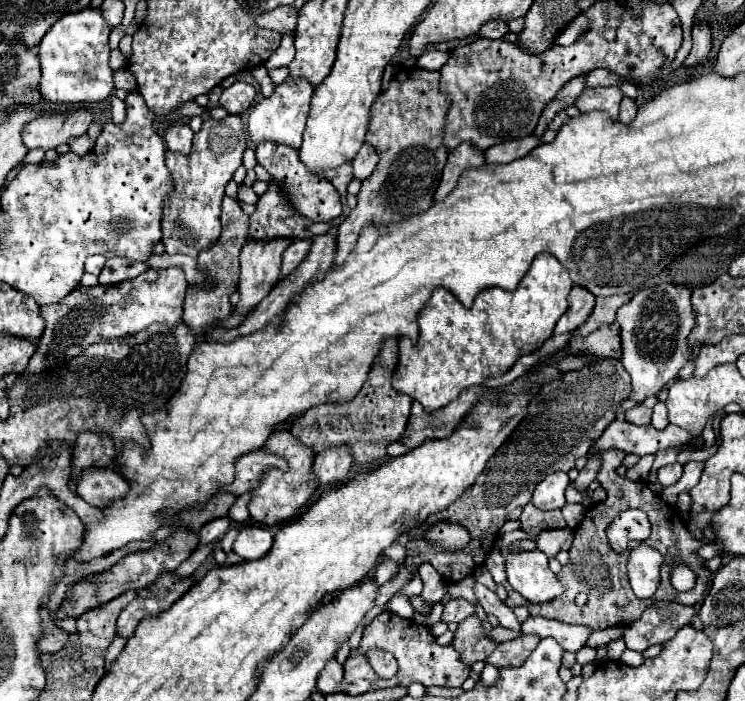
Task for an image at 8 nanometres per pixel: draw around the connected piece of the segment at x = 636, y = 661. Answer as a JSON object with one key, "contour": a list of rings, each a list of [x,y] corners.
{"contour":[[[626,649],[621,657],[620,657],[620,662],[624,665],[628,665],[631,667],[638,667],[644,662],[644,657],[642,653],[637,652],[637,651],[632,651],[629,649]]]}

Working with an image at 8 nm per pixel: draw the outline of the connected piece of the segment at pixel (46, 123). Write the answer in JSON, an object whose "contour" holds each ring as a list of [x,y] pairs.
{"contour":[[[70,107],[64,115],[48,115],[30,121],[22,131],[22,139],[28,149],[56,149],[60,143],[68,143],[70,137],[86,133],[92,119],[88,109]]]}

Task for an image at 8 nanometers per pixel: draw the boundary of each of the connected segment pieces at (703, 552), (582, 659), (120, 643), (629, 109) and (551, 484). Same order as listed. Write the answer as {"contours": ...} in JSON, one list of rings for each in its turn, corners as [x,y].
{"contours":[[[[710,543],[700,547],[697,553],[702,559],[707,561],[708,559],[714,557],[715,555],[722,554],[722,549],[723,547],[719,543]]],[[[584,645],[582,649],[576,651],[576,659],[578,659],[578,663],[580,663],[580,665],[588,665],[588,663],[592,663],[594,657],[596,657],[596,651],[598,651],[598,649]]],[[[122,637],[115,638],[117,640],[114,640],[110,647],[107,650],[106,656],[105,656],[105,670],[108,672],[111,667],[111,662],[114,662],[114,659],[118,657],[118,655],[121,653],[122,649],[124,648],[127,640]]],[[[624,97],[624,99],[622,99],[622,105],[620,105],[620,115],[618,115],[618,121],[622,121],[622,123],[626,123],[626,125],[628,125],[628,123],[634,119],[636,111],[638,111],[638,107],[636,107],[634,99]]],[[[558,471],[546,475],[534,489],[532,503],[542,509],[542,511],[552,511],[552,509],[562,509],[564,507],[564,489],[570,483],[568,475]]]]}

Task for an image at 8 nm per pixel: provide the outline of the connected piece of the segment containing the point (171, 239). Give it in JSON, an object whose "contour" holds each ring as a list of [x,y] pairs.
{"contour":[[[226,115],[222,121],[208,119],[202,123],[202,129],[194,135],[194,145],[190,155],[166,151],[166,167],[172,175],[172,195],[164,199],[164,215],[162,215],[162,243],[166,245],[166,253],[182,253],[190,257],[198,257],[198,253],[210,247],[220,237],[220,203],[224,197],[224,187],[232,179],[234,171],[242,165],[242,153],[248,147],[246,129],[242,127],[240,115]]]}

